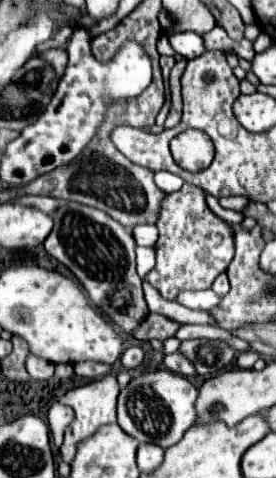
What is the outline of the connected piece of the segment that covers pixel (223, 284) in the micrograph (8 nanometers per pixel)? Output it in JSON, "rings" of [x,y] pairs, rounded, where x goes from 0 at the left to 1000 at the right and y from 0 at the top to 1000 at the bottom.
{"rings":[[[793,573],[793,577],[779,582],[764,607],[772,607],[793,623],[808,623],[808,619],[830,611],[830,586],[822,586],[822,573]]]}

